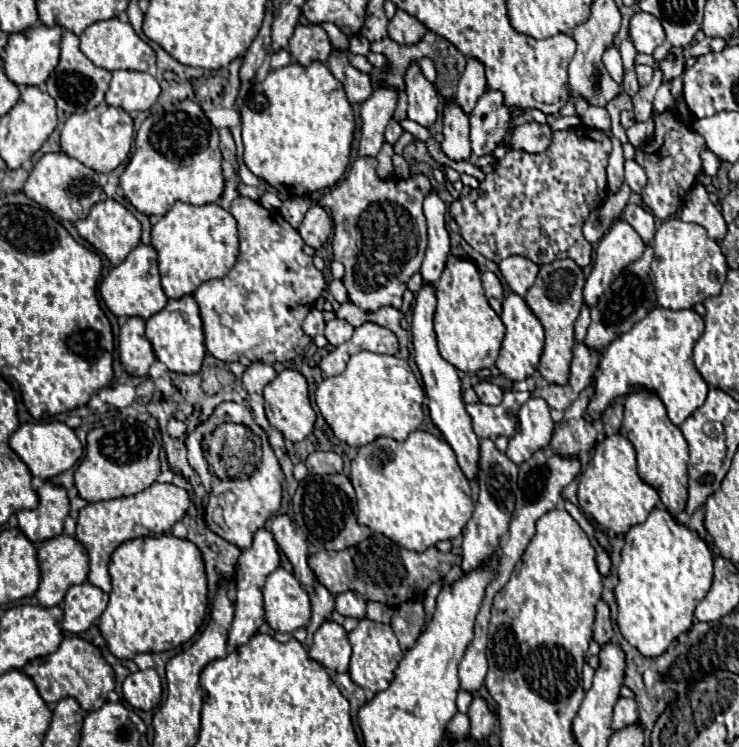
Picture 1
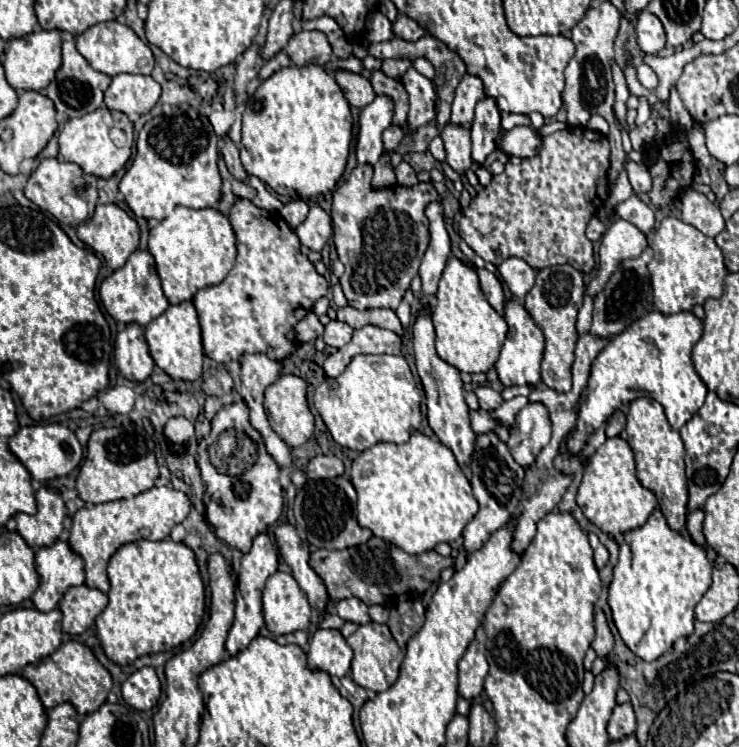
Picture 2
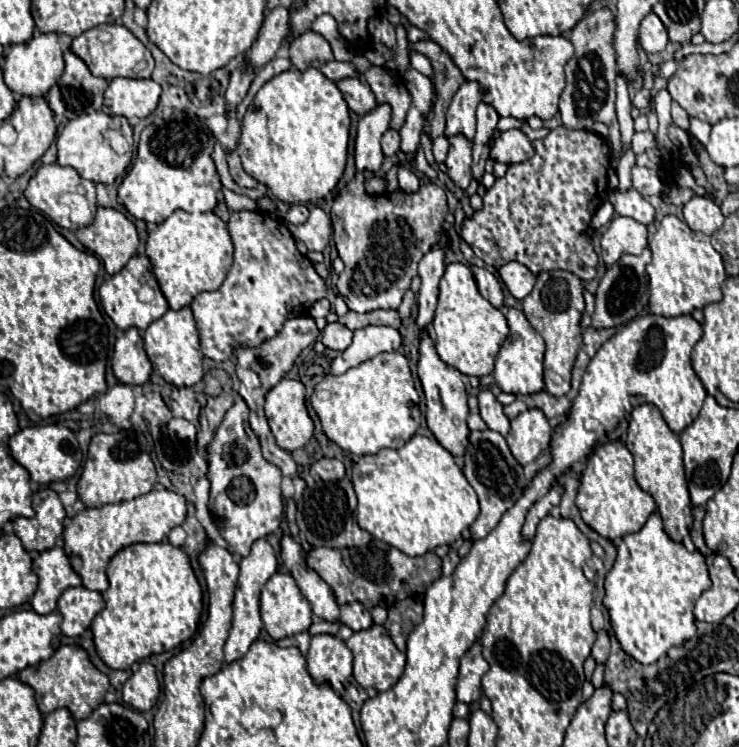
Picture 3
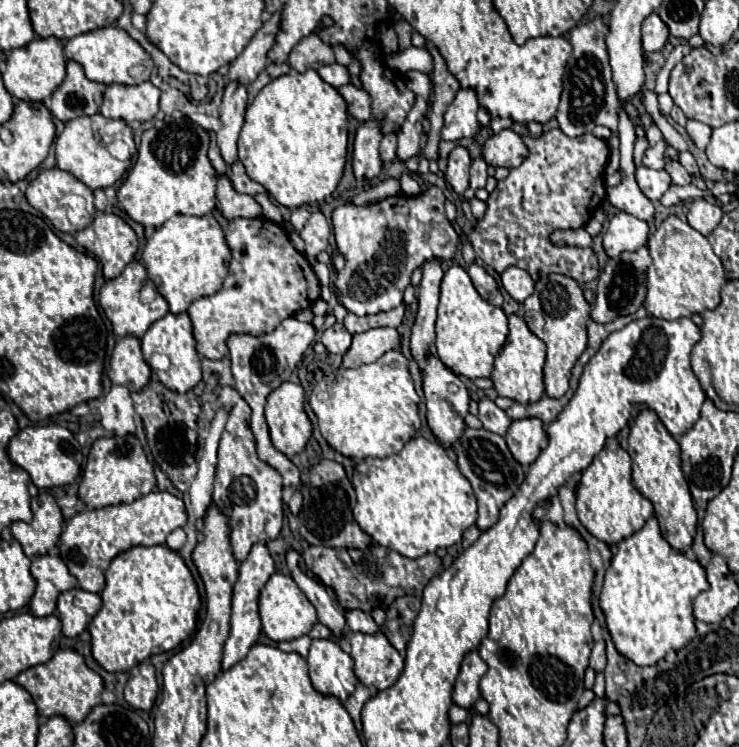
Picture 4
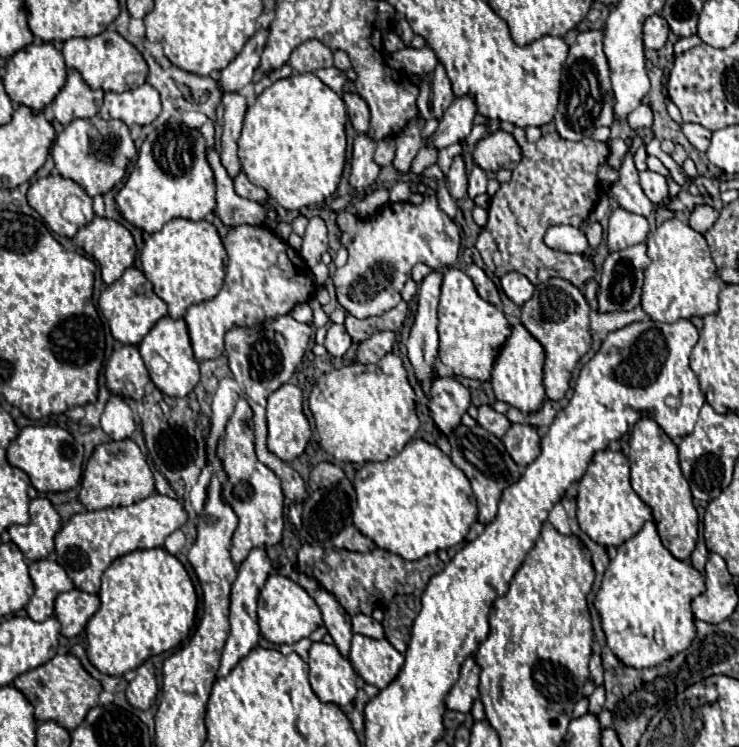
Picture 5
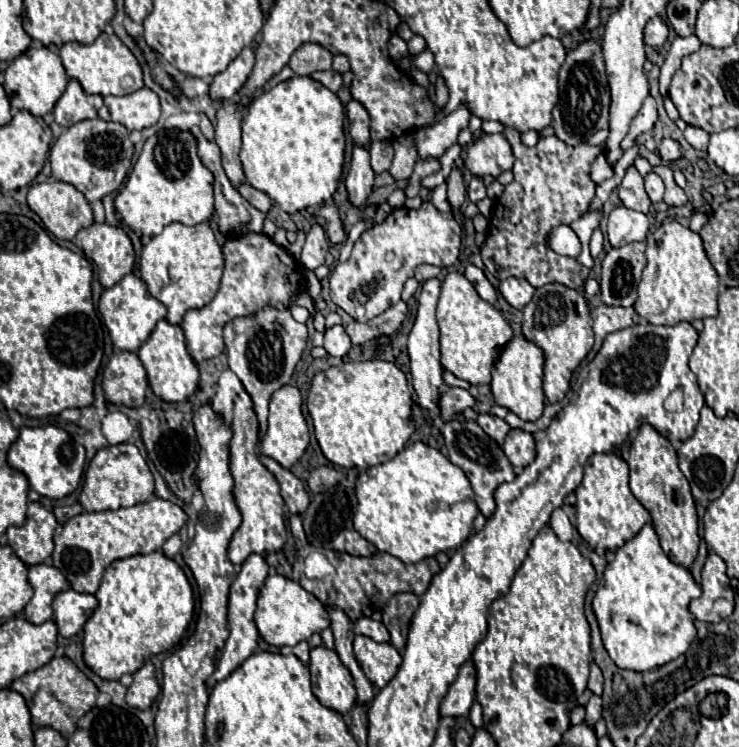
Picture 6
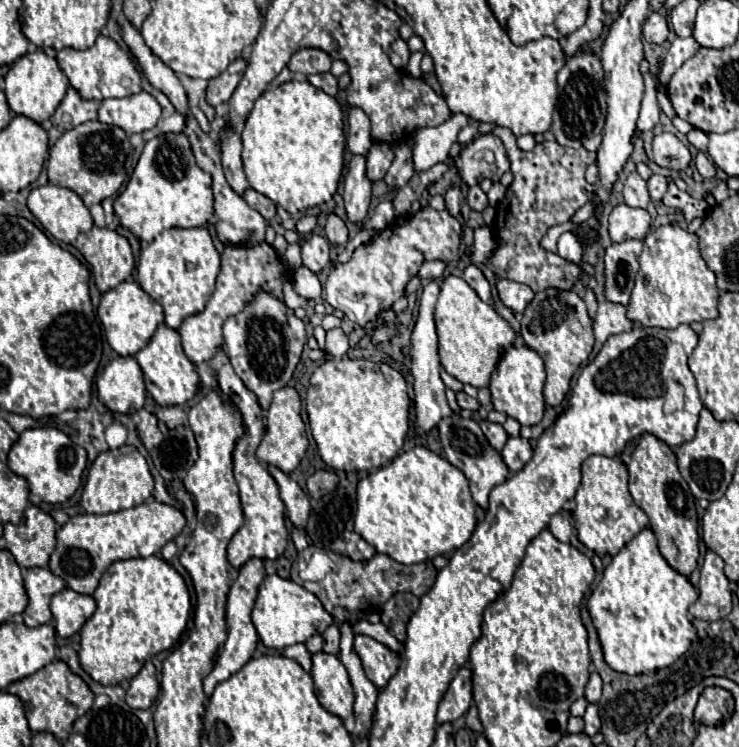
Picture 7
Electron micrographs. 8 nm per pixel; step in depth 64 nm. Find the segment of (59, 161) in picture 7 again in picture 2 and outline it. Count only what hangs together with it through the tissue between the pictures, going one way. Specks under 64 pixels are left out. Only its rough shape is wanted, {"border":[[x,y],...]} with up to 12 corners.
{"border":[[98,108],[60,136],[64,162],[112,178],[132,154],[132,124]]}

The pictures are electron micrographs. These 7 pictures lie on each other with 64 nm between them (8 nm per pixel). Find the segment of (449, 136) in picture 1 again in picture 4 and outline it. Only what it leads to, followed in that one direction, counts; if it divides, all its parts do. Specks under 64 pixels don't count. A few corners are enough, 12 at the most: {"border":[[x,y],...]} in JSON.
{"border":[[456,146],[448,156],[446,180],[456,194],[468,188],[468,150]]}

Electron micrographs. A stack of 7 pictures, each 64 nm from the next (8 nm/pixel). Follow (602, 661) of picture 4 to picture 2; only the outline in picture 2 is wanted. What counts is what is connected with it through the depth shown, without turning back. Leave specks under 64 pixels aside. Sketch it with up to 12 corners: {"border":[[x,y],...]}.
{"border":[[602,612],[594,626],[596,638],[592,642],[598,658],[608,658],[614,646]]}

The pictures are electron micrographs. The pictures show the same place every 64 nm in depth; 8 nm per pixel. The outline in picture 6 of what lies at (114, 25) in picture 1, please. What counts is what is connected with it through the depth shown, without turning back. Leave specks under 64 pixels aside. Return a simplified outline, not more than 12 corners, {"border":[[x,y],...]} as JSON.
{"border":[[114,34],[60,48],[86,94],[144,86],[138,60]]}

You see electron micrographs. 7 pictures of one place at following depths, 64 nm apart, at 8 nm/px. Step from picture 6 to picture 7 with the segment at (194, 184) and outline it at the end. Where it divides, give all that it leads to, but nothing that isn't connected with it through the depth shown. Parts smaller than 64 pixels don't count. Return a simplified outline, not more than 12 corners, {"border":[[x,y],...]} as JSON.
{"border":[[184,134],[146,142],[114,214],[140,242],[206,226],[212,178]]}

